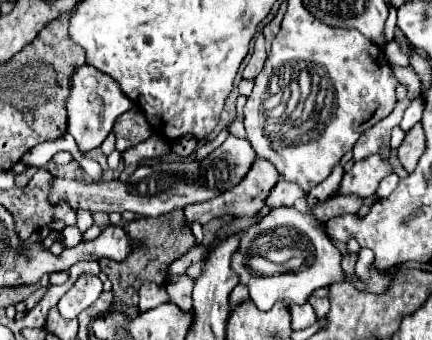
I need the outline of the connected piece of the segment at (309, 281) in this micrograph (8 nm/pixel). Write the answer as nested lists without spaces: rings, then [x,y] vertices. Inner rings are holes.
[[[282,206],[282,208],[274,208],[268,216],[264,216],[260,224],[244,230],[242,234],[242,242],[240,242],[240,250],[236,252],[236,256],[232,258],[232,268],[236,270],[236,274],[240,276],[240,282],[246,284],[250,288],[250,300],[256,304],[258,310],[270,310],[276,300],[286,300],[288,304],[304,304],[314,290],[318,288],[328,288],[332,284],[338,284],[338,282],[352,282],[358,290],[364,290],[364,292],[374,292],[374,294],[382,294],[390,288],[390,282],[394,280],[394,276],[402,270],[400,266],[392,268],[392,270],[378,270],[374,264],[370,264],[370,278],[364,282],[360,280],[356,274],[344,274],[342,268],[340,268],[340,260],[342,260],[342,254],[340,250],[332,244],[330,236],[326,236],[326,230],[324,226],[310,214],[302,214],[298,212],[296,208],[288,208],[288,206]],[[264,218],[272,218],[272,220],[264,220]],[[280,226],[288,226],[296,232],[302,232],[302,235],[306,236],[310,242],[316,248],[316,262],[312,266],[302,266],[298,272],[288,272],[288,274],[276,274],[272,278],[254,278],[256,272],[252,272],[246,264],[244,264],[244,258],[246,258],[246,250],[250,246],[250,240],[254,240],[258,234],[262,232],[268,232],[270,228],[280,228]]]

